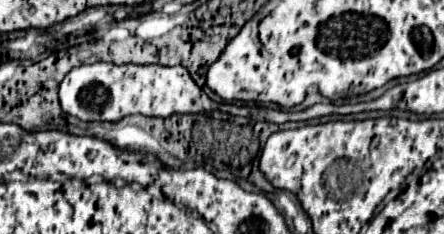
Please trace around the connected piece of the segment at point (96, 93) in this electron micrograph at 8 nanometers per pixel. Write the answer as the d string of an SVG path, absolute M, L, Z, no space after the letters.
M94 62L72 68L60 84L60 106L66 114L80 120L120 120L128 114L160 116L170 114L198 114L220 108L206 92L188 76L186 68L160 66L160 64L112 64Z

